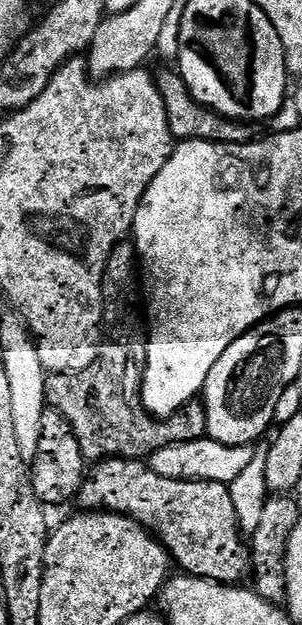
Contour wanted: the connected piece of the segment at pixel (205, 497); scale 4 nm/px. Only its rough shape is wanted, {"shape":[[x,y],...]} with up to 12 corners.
{"shape":[[102,460],[79,507],[119,512],[181,573],[250,572],[227,484]]}

